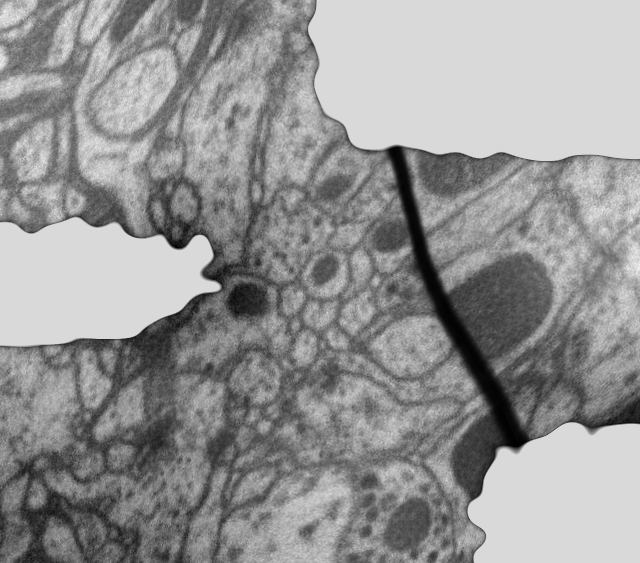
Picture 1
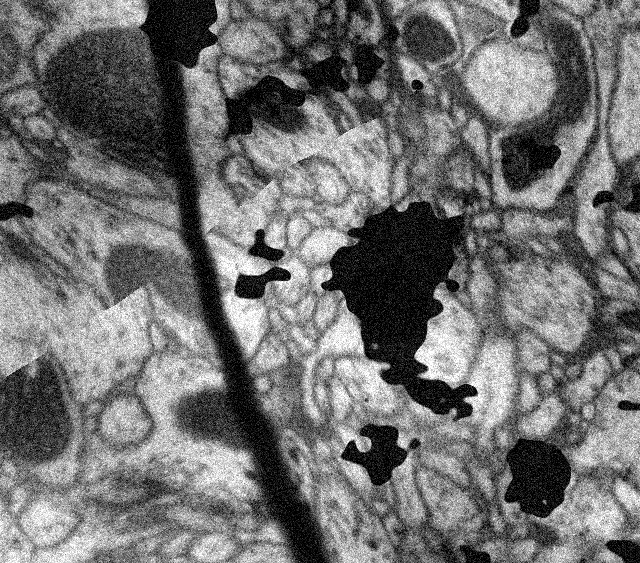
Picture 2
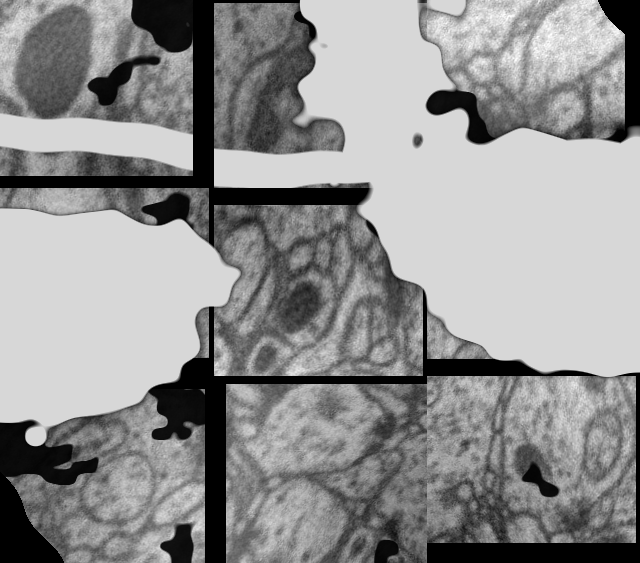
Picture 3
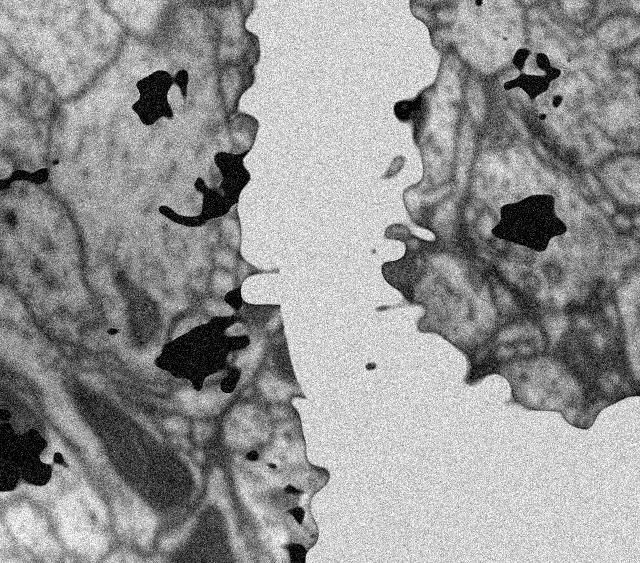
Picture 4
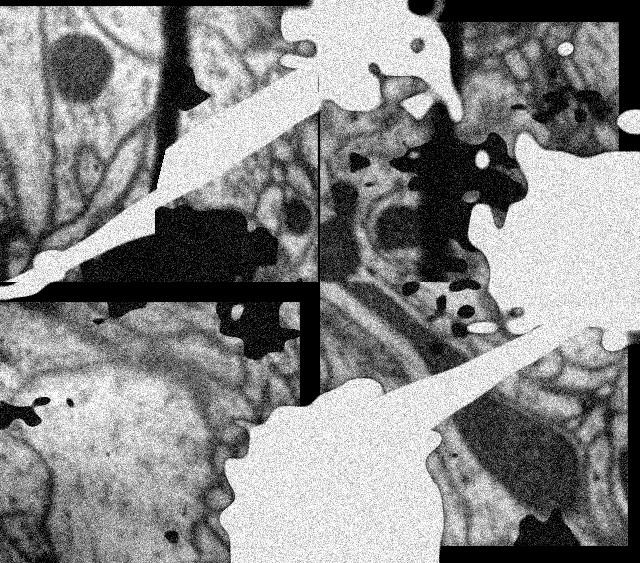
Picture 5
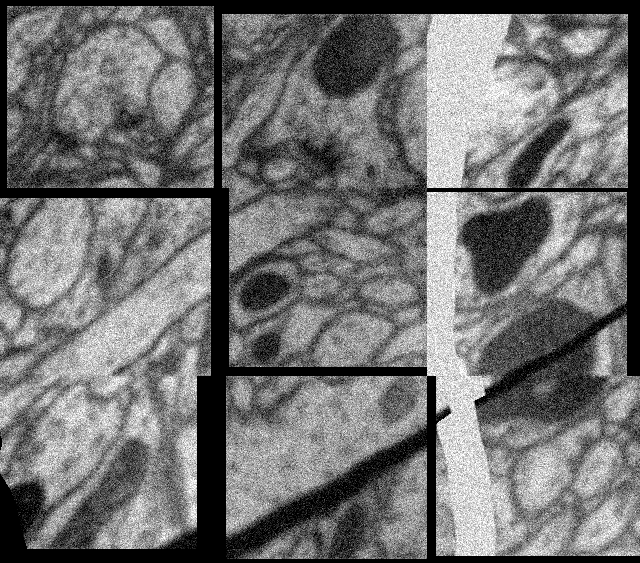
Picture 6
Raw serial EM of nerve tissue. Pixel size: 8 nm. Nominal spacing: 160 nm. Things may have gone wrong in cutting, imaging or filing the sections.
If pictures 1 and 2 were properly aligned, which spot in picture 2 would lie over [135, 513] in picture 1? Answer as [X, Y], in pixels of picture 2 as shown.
[502, 516]

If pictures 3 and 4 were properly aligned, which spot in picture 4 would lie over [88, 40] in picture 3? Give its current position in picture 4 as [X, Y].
[13, 377]

